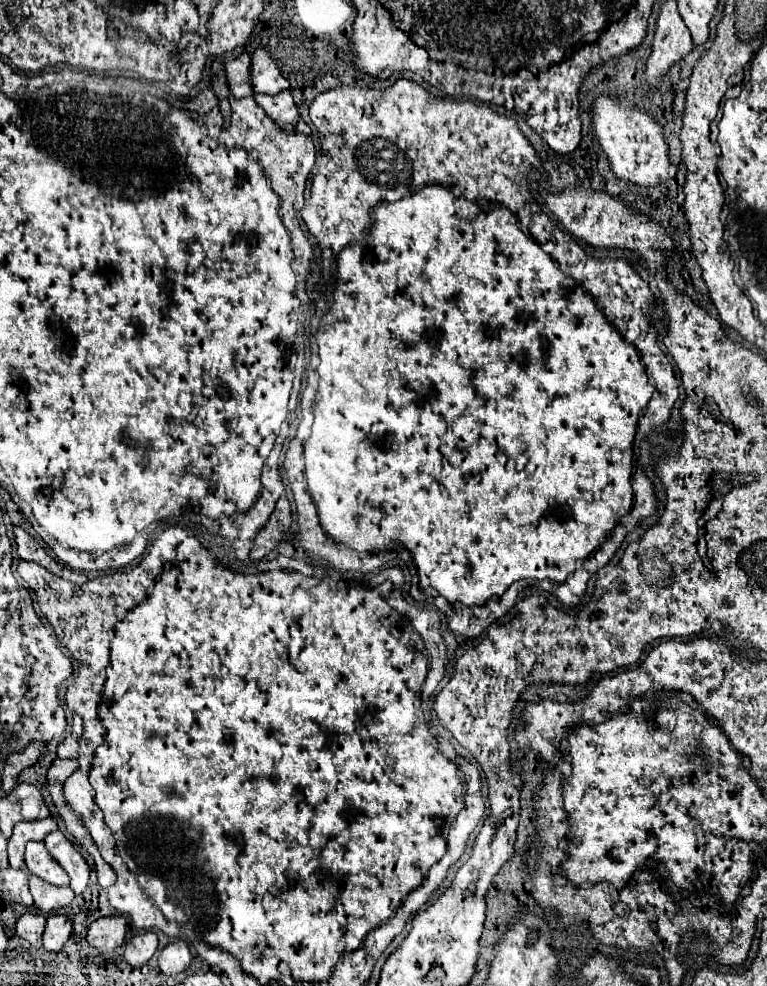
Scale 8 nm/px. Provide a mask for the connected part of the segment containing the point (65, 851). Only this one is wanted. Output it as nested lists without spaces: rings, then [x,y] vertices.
[[[52,831],[46,835],[44,845],[48,849],[48,853],[58,861],[58,865],[68,873],[70,877],[70,889],[80,895],[86,885],[88,885],[88,875],[90,875],[90,867],[86,863],[86,859],[80,855],[80,851],[64,837],[62,831]]]

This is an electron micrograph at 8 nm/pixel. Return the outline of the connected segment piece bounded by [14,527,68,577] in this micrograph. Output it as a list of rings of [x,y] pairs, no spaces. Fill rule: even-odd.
[[[14,527],[14,541],[18,545],[18,557],[26,561],[36,561],[48,571],[52,571],[58,577],[68,577],[68,569],[64,569],[62,563],[58,563],[54,557],[46,553],[46,549],[32,537],[28,535],[22,527]]]

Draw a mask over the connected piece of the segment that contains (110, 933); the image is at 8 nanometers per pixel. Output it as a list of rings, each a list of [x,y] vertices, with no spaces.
[[[122,915],[96,919],[88,927],[88,935],[86,935],[88,943],[102,953],[108,953],[118,945],[122,945],[124,937],[126,937],[126,919]]]

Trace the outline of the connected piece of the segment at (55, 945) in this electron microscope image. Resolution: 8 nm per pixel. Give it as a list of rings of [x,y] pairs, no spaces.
[[[48,915],[46,929],[44,929],[44,949],[48,951],[60,951],[64,941],[72,933],[72,921],[66,915]]]

